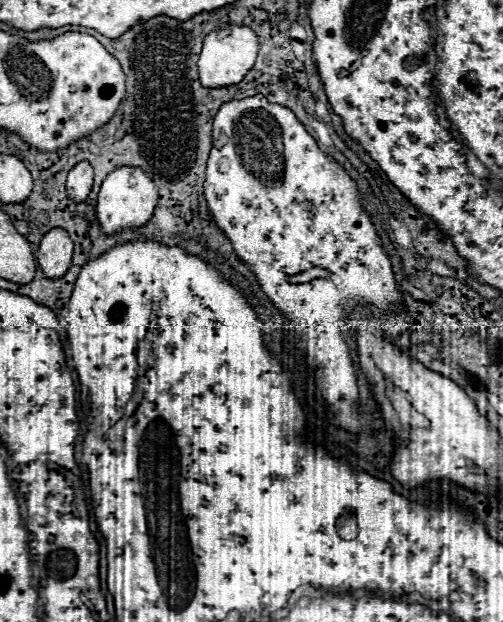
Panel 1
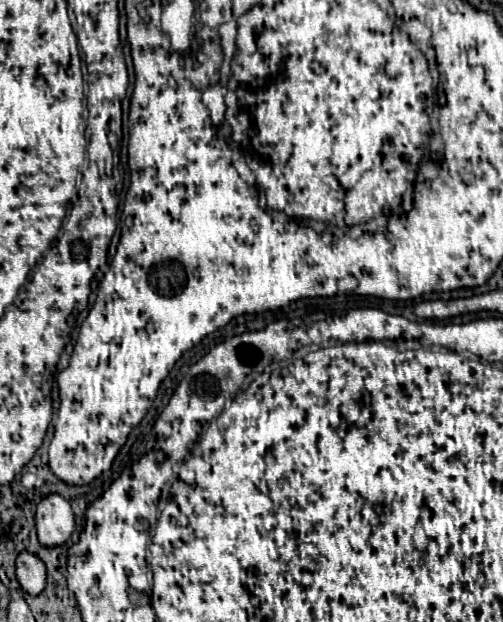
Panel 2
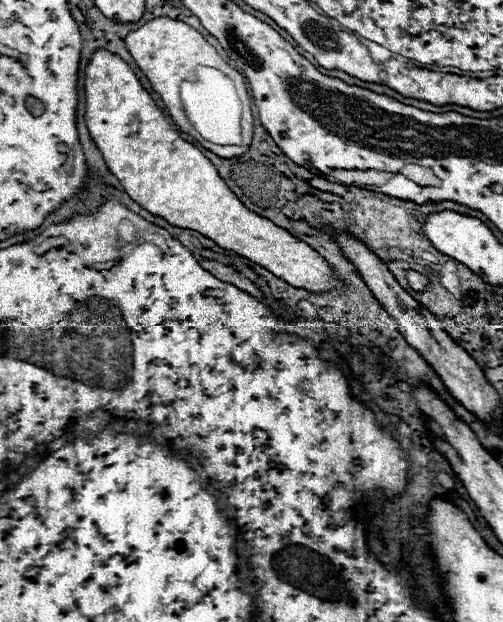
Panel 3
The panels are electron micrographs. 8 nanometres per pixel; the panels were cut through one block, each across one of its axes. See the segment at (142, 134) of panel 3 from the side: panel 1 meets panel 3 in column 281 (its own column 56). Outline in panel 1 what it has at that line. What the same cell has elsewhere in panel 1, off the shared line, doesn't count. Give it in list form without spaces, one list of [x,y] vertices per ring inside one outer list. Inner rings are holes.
[[[52,228],[46,232],[40,246],[38,246],[38,264],[48,278],[60,278],[72,264],[74,242],[70,240],[68,232],[62,228]]]

